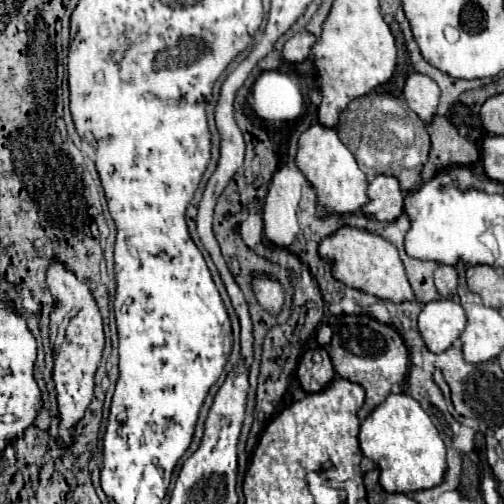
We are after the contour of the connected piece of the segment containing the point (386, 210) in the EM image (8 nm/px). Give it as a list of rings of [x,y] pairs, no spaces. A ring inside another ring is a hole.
[[[376,176],[368,184],[370,202],[362,208],[366,218],[392,222],[404,212],[404,196],[394,176]]]

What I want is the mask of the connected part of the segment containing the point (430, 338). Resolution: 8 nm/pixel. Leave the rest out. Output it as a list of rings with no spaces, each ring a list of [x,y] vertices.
[[[454,300],[428,302],[418,316],[418,328],[422,340],[430,352],[448,350],[466,328],[466,314]]]

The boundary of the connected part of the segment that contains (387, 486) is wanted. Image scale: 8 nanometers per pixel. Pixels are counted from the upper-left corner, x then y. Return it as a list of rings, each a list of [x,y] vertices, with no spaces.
[[[388,394],[360,426],[364,456],[380,466],[380,484],[386,492],[418,492],[440,486],[446,476],[446,444],[430,416],[408,394]]]

